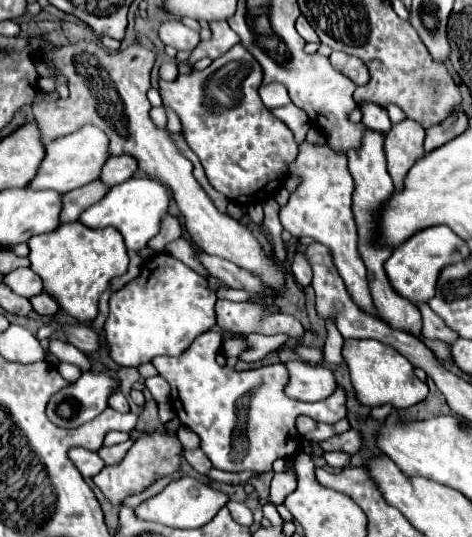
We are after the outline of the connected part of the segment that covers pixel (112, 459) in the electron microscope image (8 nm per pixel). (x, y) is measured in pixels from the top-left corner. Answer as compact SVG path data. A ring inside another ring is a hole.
M127 440L123 444L115 444L115 446L101 446L101 450L97 454L105 460L105 464L117 464L123 460L123 456L131 448L131 444L133 444L133 440Z

